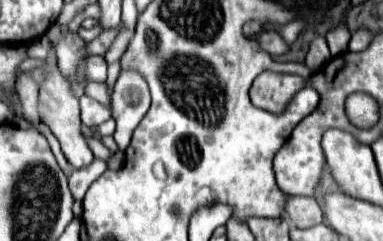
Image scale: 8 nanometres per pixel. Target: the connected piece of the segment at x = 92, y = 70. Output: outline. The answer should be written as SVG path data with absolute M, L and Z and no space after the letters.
M91 55L84 66L84 74L86 74L86 82L97 81L106 82L108 65L104 56Z

